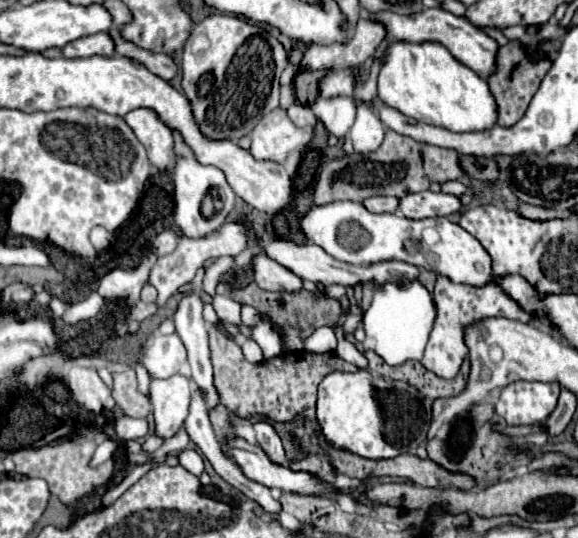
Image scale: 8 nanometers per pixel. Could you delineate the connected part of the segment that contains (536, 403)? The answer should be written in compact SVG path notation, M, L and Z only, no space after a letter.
M517 380L507 384L495 404L495 414L509 426L539 424L557 406L559 384Z

